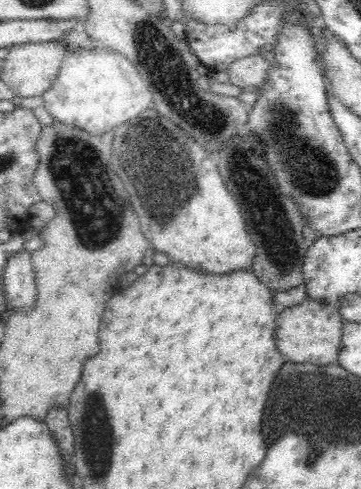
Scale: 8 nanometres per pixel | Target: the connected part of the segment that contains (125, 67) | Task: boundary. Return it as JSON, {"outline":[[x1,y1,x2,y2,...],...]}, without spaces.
{"outline":[[93,44,91,49,77,49,67,53,63,58,57,79,45,93,42,93,42,96,45,109,53,119,67,125,76,125,95,134,105,133,107,129,115,129,121,123,139,115,144,109,153,106,151,90,131,61,112,47,102,47,98,44]]}

